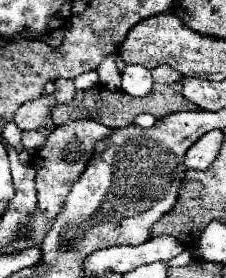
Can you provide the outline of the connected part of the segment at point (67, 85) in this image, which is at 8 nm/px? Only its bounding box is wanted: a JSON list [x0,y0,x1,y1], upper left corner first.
[54,78,76,104]

